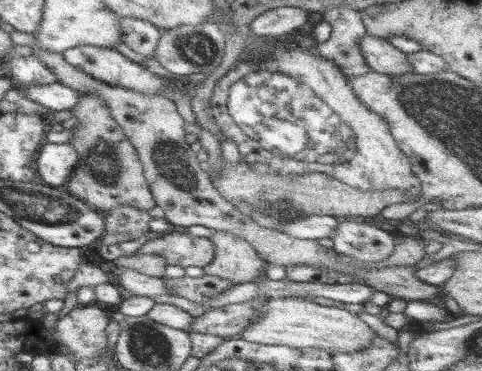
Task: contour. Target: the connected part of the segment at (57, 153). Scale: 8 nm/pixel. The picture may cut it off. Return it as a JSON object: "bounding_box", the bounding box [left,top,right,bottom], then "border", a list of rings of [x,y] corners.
{"bounding_box":[36,143,78,188],"border":[[[46,143],[36,158],[36,172],[44,184],[59,188],[67,182],[78,154],[69,143]]]}

